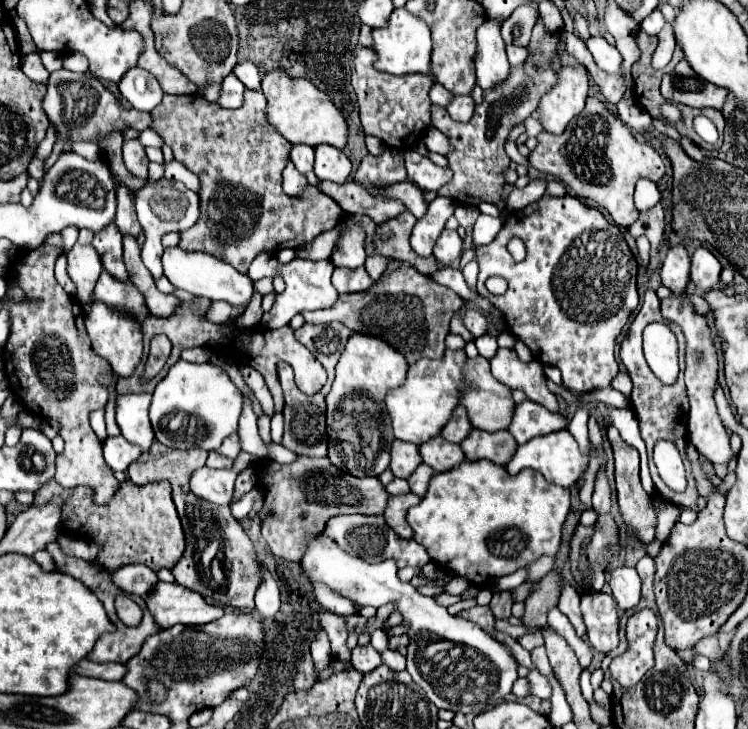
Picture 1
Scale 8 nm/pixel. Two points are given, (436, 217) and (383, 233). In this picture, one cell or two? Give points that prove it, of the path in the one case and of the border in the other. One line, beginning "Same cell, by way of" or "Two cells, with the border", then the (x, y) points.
Two cells, with the border (417, 220), (417, 223), (414, 225), (410, 237), (412, 249), (418, 255), (420, 255), (420, 257), (428, 258), (433, 256)

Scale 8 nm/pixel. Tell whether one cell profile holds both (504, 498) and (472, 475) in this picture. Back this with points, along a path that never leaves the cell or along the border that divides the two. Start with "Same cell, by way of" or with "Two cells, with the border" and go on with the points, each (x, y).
Same cell, by way of (497, 499)

